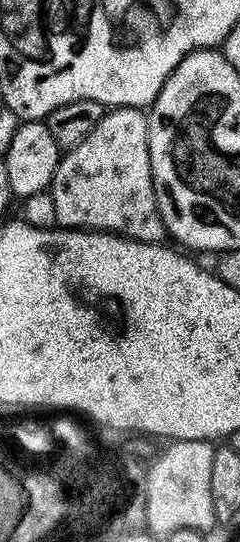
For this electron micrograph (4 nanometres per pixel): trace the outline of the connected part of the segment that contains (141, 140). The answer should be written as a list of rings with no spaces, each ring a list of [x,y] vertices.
[[[117,106],[109,109],[103,116],[102,120],[98,120],[98,124],[94,128],[94,132],[90,132],[90,136],[86,136],[86,140],[82,140],[74,148],[63,151],[60,155],[60,163],[52,177],[50,187],[50,195],[52,194],[52,214],[56,217],[55,225],[60,228],[69,230],[99,230],[105,234],[121,234],[124,238],[133,238],[139,242],[159,242],[163,243],[166,238],[164,221],[158,212],[158,204],[156,203],[156,193],[154,192],[154,180],[152,179],[152,169],[150,168],[150,144],[148,143],[148,114],[143,109],[135,106]]]

